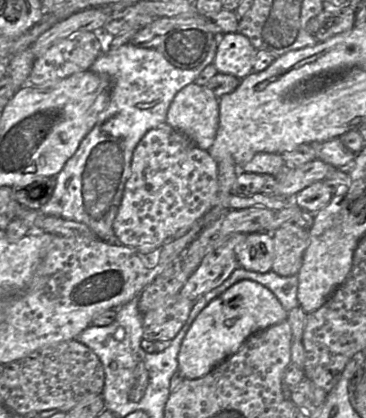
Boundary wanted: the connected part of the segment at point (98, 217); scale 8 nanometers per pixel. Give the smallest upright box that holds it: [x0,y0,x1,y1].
[39,34,222,243]

